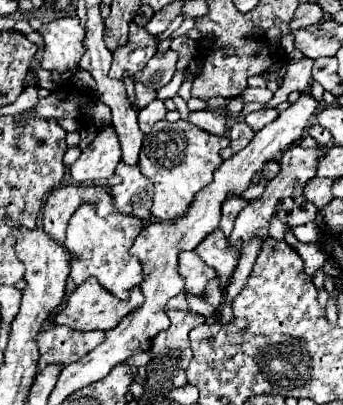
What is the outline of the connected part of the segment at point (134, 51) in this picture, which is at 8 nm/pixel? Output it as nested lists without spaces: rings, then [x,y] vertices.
[[[132,23],[126,45],[118,47],[112,53],[112,67],[108,75],[112,79],[132,77],[134,73],[144,69],[144,65],[156,51],[158,51],[158,37],[150,35],[144,27],[136,27]]]

